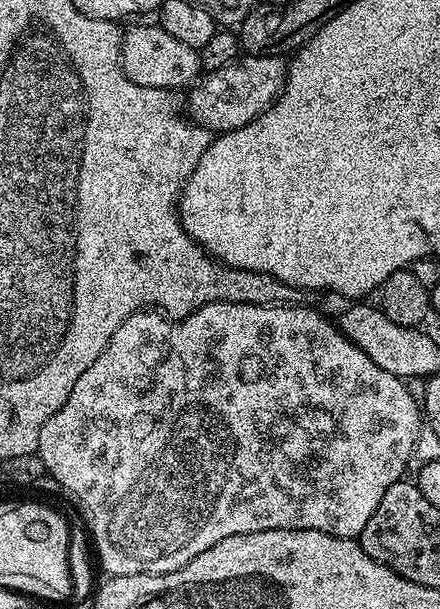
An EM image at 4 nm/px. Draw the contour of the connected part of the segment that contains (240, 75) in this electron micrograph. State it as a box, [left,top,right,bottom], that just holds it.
[186,55,288,134]

